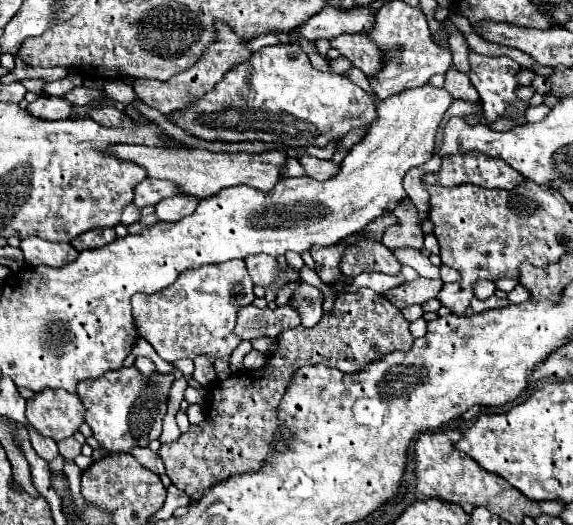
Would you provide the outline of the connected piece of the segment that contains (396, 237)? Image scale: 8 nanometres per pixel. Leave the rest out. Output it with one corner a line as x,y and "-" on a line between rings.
403,198
393,214
399,218
399,224
393,228
387,228
383,234
383,244
389,250
401,250
401,248
423,248
423,232
419,222
419,210
411,202
411,198

